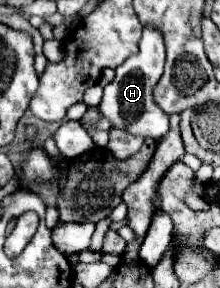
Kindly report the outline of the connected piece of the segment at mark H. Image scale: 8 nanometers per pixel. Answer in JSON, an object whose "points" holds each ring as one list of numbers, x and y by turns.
{"points":[[145,25,137,55,131,55,123,65,119,65,115,69,117,73,115,79,103,89,103,101,99,109,113,123,113,127,151,139,161,139,169,131,169,115,163,113,153,101,153,87,163,75,163,63,165,63,163,35,155,27]]}

